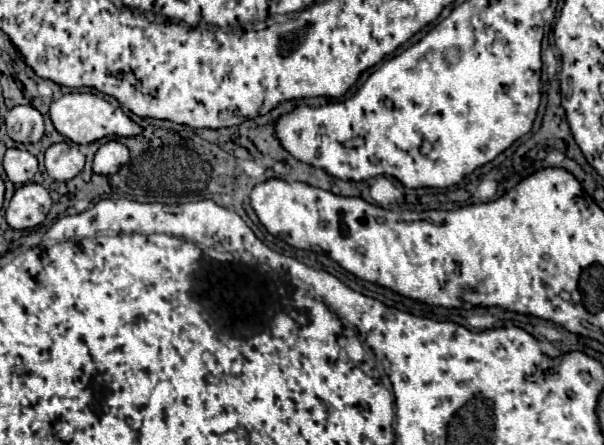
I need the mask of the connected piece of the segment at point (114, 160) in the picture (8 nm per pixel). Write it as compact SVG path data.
M110 140L98 148L92 170L96 174L116 174L124 164L128 164L128 160L130 160L128 148L118 140Z

